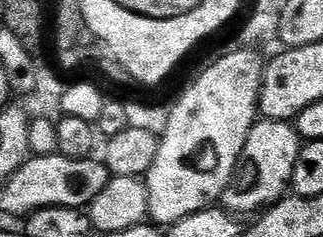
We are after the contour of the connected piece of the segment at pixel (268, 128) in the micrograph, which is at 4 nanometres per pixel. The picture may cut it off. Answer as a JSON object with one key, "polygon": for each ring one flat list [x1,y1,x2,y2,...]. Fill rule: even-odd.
{"polygon":[[258,118,247,137,247,145,243,145,243,153,235,165,235,173,231,177,227,189,221,194,220,206,229,214,238,217,246,217,245,215,251,214,252,211,261,213,272,207,278,199,282,198,290,190,289,182,291,181,291,173,295,169,295,157,299,157,302,146,303,140,297,134,296,126,292,122,284,119]]}

